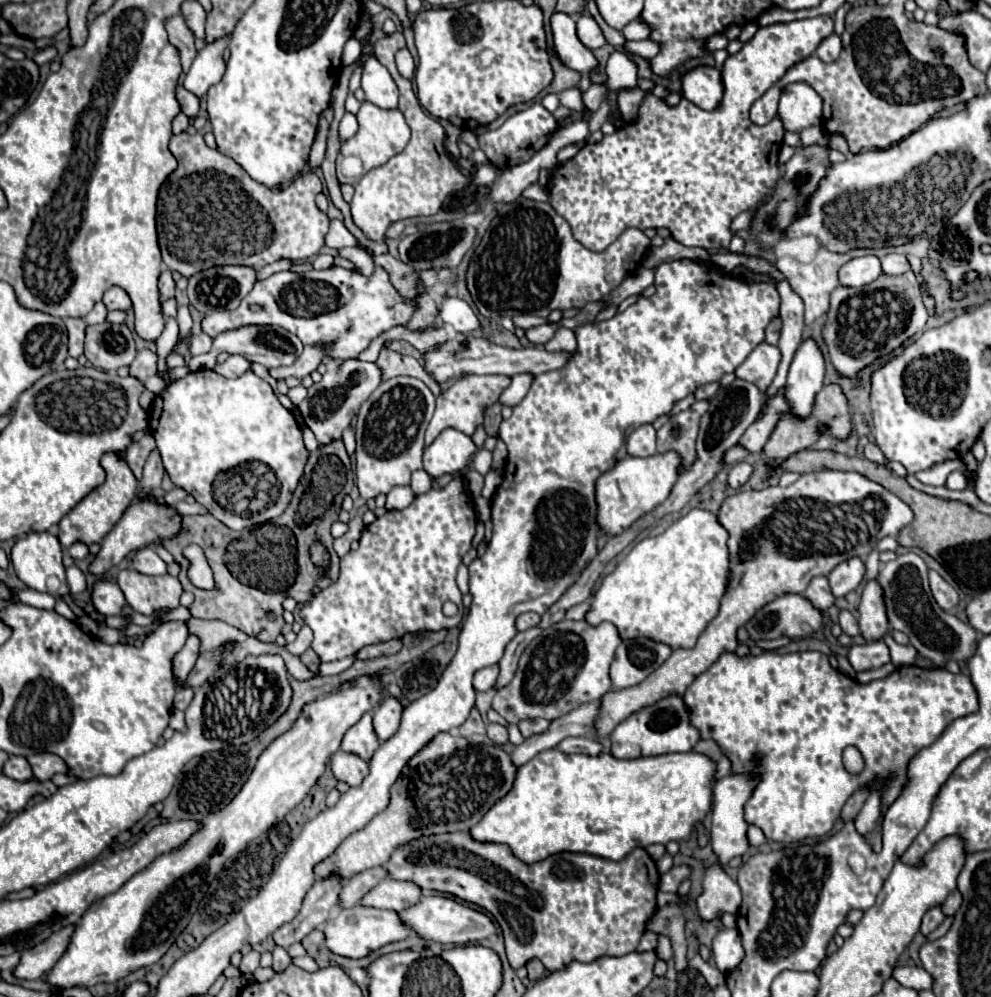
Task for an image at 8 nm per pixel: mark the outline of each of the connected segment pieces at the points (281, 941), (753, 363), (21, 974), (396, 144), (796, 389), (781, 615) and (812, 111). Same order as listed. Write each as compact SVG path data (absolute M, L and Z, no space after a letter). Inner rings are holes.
M336 877L316 881L306 893L298 915L292 921L284 923L280 929L276 929L274 943L286 949L288 945L302 941L314 927L324 925L324 921L328 921L330 917L330 909L338 903L340 889L342 881Z
M760 343L734 373L738 379L754 383L764 395L772 385L772 379L776 377L778 363L780 363L780 349L768 343Z
M70 925L66 929L60 929L52 937L48 937L44 943L40 943L28 951L22 951L22 957L14 969L14 975L18 979L40 979L46 971L50 971L54 967L54 963L66 951L72 931L74 931L74 927Z
M364 101L360 111L356 113L356 117L358 117L360 129L352 139L342 143L342 149L338 155L338 179L340 179L340 183L356 183L356 179L348 179L340 173L340 163L346 155L356 155L364 165L364 173L368 173L368 171L384 165L396 153L400 153L404 149L404 145L410 141L410 127L406 125L404 115L398 109L380 109L380 107L372 105L370 101Z
M808 337L800 343L786 381L786 397L790 411L798 417L806 417L812 411L814 395L824 385L824 355L818 343Z
M788 593L764 605L748 623L746 629L754 641L776 637L810 637L822 629L822 613L798 593Z
M790 83L790 85L786 85L782 89L780 105L778 105L778 115L780 115L786 131L802 131L804 127L820 125L822 123L822 105L824 105L822 97L808 83Z

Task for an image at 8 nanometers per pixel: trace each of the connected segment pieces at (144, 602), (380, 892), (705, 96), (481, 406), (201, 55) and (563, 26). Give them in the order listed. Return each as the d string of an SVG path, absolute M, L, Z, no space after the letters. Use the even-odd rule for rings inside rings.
M124 569L118 575L118 585L128 605L142 615L156 615L162 609L176 609L180 605L182 585L172 575L150 577L134 569Z
M384 879L362 899L362 905L378 907L378 909L392 909L400 913L416 905L420 897L422 897L422 891L416 883Z
M700 65L680 77L682 95L702 109L714 109L722 99L722 79L716 67Z
M504 375L462 377L460 381L456 381L450 389L446 389L436 397L436 411L426 429L426 445L430 445L436 439L436 435L448 427L458 429L466 435L474 435L474 431L484 423L484 411L498 401L502 389L506 389L508 385L510 385L510 377L504 377Z
M228 37L214 41L210 45L206 45L202 51L198 51L190 71L186 73L186 77L182 81L182 85L196 97L206 95L206 91L222 79L222 75L224 75L222 51L226 45L228 45Z
M556 11L552 15L552 33L554 33L556 53L566 67L576 69L580 73L596 69L598 61L592 55L592 51L578 39L576 23L568 13Z

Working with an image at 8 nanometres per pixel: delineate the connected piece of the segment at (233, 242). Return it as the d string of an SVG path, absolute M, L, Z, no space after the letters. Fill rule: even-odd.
M200 133L174 135L170 141L170 151L178 161L178 169L164 181L160 189L156 217L158 243L168 269L178 271L184 277L190 277L214 265L250 265L262 269L264 265L280 257L286 257L290 261L308 259L312 255L318 255L318 251L324 247L328 217L314 203L314 197L322 191L322 183L314 173L302 173L280 193L274 193L262 183L250 179L248 173L238 167L230 157L218 153L216 149L210 149ZM194 173L200 173L200 183L178 183L180 179Z

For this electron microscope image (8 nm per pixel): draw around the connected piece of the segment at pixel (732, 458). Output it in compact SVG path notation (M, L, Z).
M734 445L732 449L728 449L728 453L724 453L724 465L734 465L738 461L748 459L752 453L746 451L742 445Z

